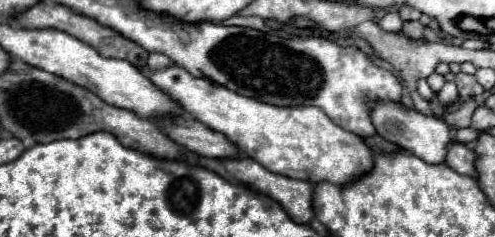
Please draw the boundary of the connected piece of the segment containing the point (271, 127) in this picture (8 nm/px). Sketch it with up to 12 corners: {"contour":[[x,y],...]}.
{"contour":[[178,64],[138,70],[270,172],[348,184],[360,136],[316,106],[266,104]]}

